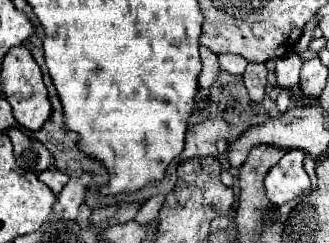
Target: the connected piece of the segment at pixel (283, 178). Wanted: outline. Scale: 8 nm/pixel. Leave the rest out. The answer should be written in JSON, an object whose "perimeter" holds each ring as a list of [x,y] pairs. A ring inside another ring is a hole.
{"perimeter":[[[290,149],[278,161],[278,165],[274,165],[268,171],[264,185],[266,185],[266,195],[274,207],[290,203],[298,195],[310,191],[310,177],[306,175],[302,161],[304,161],[304,151]],[[276,173],[282,173],[282,175],[276,175]]]}

